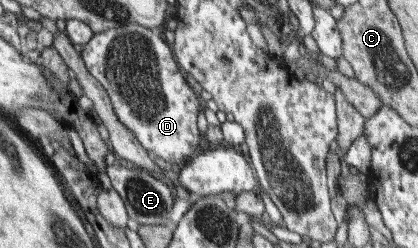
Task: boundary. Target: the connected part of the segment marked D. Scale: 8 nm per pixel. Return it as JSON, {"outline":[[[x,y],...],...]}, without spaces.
{"outline":[[[127,24],[98,33],[81,52],[88,72],[101,83],[109,95],[111,105],[119,122],[137,139],[137,142],[152,156],[170,164],[182,164],[185,157],[193,157],[199,145],[197,113],[201,111],[197,95],[183,79],[169,45],[155,35],[153,30],[137,24]]]}

